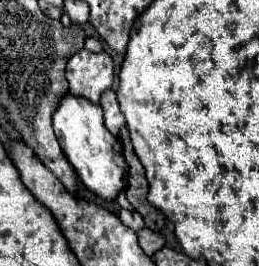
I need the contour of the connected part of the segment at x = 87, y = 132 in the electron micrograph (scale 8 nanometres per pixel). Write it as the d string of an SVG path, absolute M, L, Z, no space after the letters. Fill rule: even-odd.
M67 94L61 100L59 110L53 114L53 128L67 160L77 170L85 188L105 202L115 202L127 186L127 162L123 158L123 150L117 148L115 136L103 124L101 106L89 104L89 100L77 100L75 96Z

